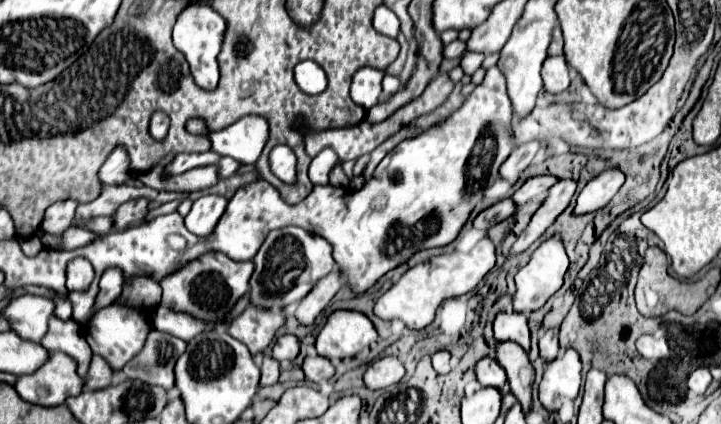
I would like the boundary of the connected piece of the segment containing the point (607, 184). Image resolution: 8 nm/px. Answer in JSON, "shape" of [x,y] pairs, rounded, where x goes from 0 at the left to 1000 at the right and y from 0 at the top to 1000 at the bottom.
{"shape":[[[859,396],[836,401],[825,420],[820,420],[800,462],[798,505],[814,505],[836,491],[859,453],[864,429],[867,429],[867,410]]]}

